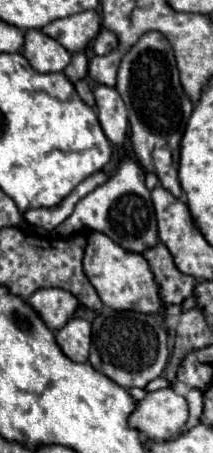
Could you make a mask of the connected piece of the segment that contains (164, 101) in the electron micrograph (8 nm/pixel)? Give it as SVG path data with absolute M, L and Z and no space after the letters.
M145 32L121 58L115 88L129 110L131 146L139 164L147 172L157 174L161 186L167 188L175 198L181 198L183 190L177 178L179 140L193 112L193 104L179 82L179 72L169 40L159 32Z

